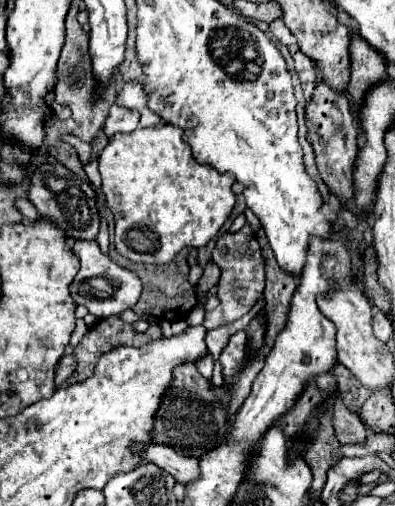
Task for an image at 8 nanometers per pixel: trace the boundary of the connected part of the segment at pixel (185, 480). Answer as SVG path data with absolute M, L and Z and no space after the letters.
M153 444L143 452L143 460L149 460L169 472L179 484L187 486L199 478L199 458L193 456L183 456L175 452L173 448Z

